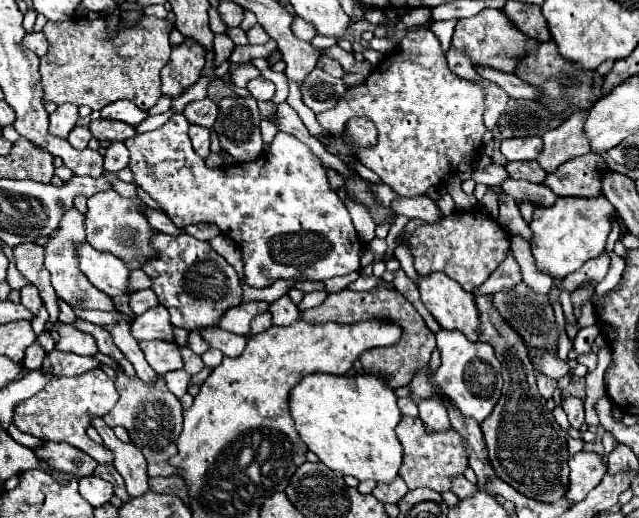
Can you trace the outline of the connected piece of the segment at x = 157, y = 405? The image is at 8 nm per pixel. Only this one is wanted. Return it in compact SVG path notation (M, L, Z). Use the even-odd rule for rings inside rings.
M117 367L115 371L115 387L119 391L117 405L103 415L103 421L109 427L125 427L131 443L145 455L147 459L147 475L149 477L169 477L175 473L175 469L167 463L169 457L177 453L177 437L181 435L181 403L179 399L167 389L163 375L157 375L157 381L153 385L143 383L139 377L129 377L123 367Z

